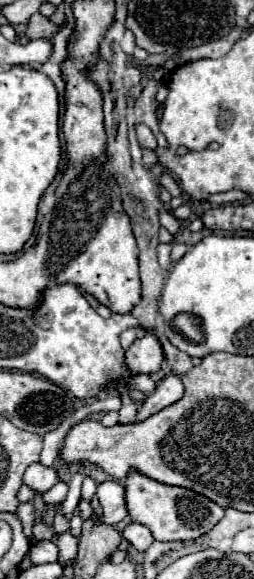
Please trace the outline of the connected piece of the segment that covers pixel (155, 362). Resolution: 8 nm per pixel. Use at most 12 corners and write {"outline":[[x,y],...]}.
{"outline":[[159,339],[151,351],[127,351],[131,373],[157,373],[165,359]]}

